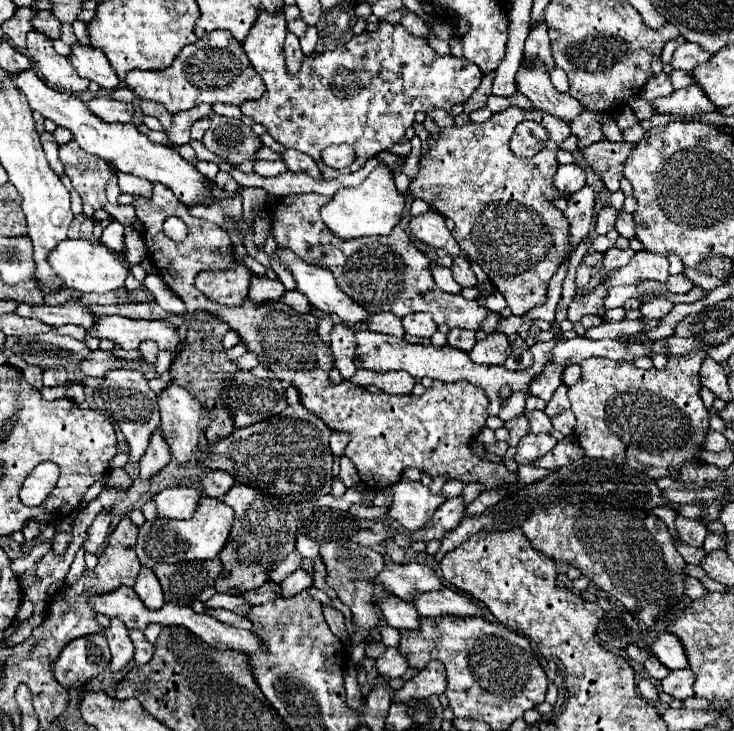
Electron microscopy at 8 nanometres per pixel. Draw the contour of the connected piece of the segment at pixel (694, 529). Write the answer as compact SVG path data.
M677 514L675 518L675 526L677 526L677 532L681 536L681 540L689 546L701 546L705 536L707 536L707 528L705 524L701 524L699 520L691 520L691 518L683 518Z

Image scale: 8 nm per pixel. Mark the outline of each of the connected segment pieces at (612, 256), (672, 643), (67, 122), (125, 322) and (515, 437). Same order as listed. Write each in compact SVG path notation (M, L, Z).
M619 248L607 250L607 252L605 252L605 258L603 258L603 266L609 270L607 276L611 276L611 272L613 272L615 268L625 266L625 264L631 260L633 254L635 254L635 252L633 252L631 248L627 248L627 250L619 250Z
M659 634L651 646L653 656L657 656L669 670L689 668L689 660L685 660L685 650L681 648L681 640L673 634Z
M31 68L25 72L11 74L11 80L27 96L27 102L33 112L39 112L43 118L53 120L57 126L71 130L75 142L85 152L111 162L115 166L115 170L119 170L119 172L135 174L149 182L165 184L177 196L177 200L187 208L193 208L199 204L211 204L211 198L213 198L211 182L193 164L185 162L177 152L173 152L167 146L151 142L145 134L139 132L139 128L135 124L131 124L131 122L129 124L119 124L119 122L107 124L107 122L99 120L95 114L91 114L91 110L85 106L85 102L77 94L49 88L45 82L41 82L37 78L37 74Z
M101 316L97 324L87 330L89 336L99 340L111 340L123 350L135 350L145 340L155 340L161 350L177 352L183 344L179 342L177 330L167 320L133 320L123 316Z
M521 414L521 416L517 416L517 418L509 420L509 422L505 422L505 428L507 428L509 434L511 434L511 436L509 436L509 446L517 446L519 440L521 440L523 436L529 434L529 422L527 422L527 416Z

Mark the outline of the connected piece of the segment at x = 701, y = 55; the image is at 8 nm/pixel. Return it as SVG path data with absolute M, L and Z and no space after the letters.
M685 42L673 52L671 68L693 74L693 68L697 68L697 64L705 64L705 60L709 60L709 58L711 58L711 52L705 52L701 46L697 46L693 42Z

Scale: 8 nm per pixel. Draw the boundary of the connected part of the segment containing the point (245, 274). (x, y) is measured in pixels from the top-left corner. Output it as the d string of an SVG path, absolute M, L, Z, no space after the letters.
M241 264L231 270L205 270L195 276L195 288L213 302L239 306L249 292L249 276L251 272Z

